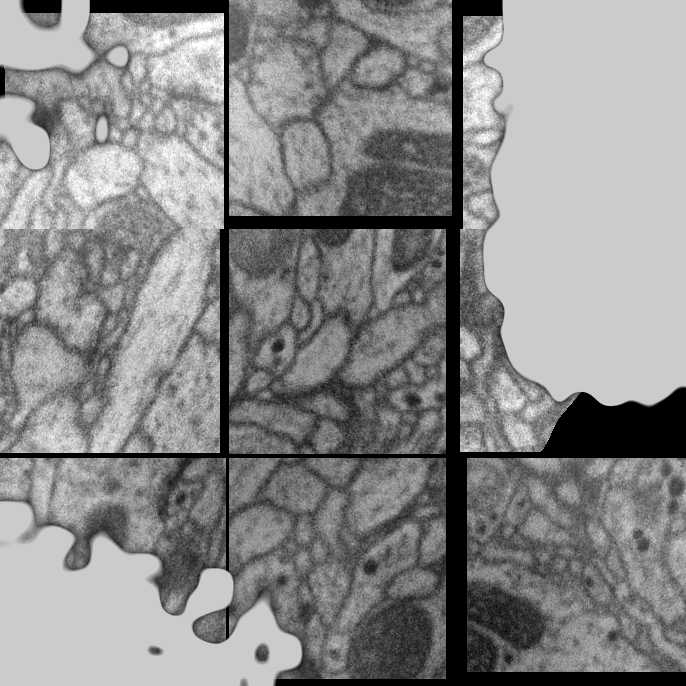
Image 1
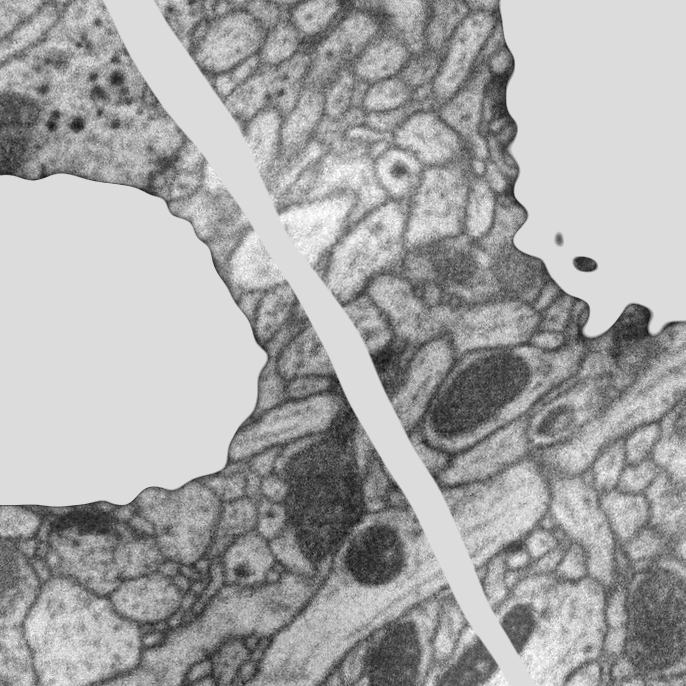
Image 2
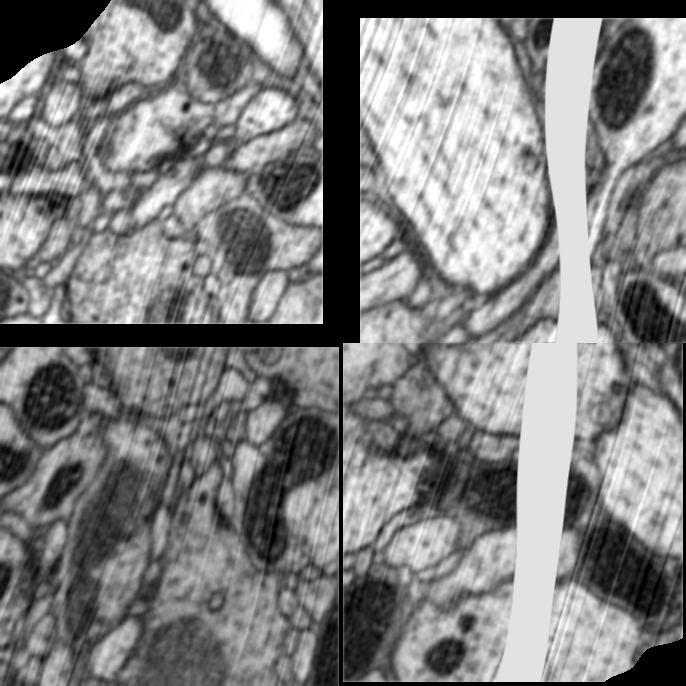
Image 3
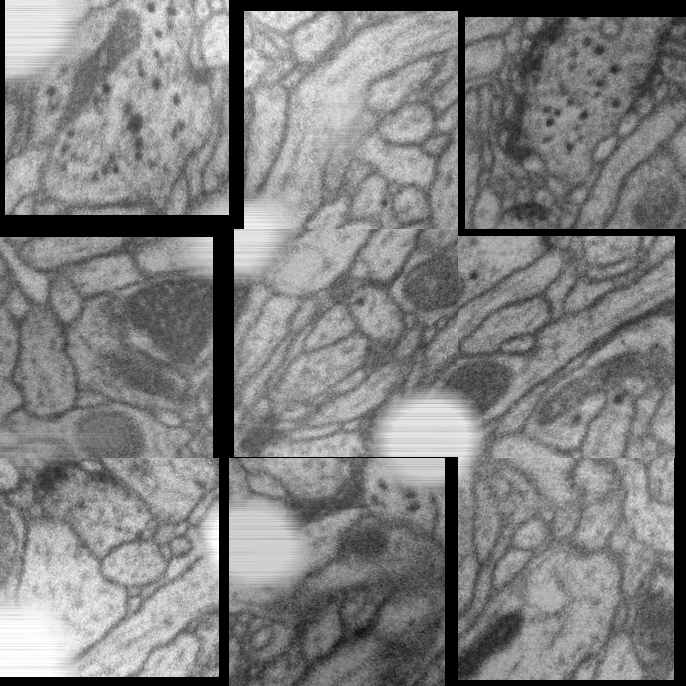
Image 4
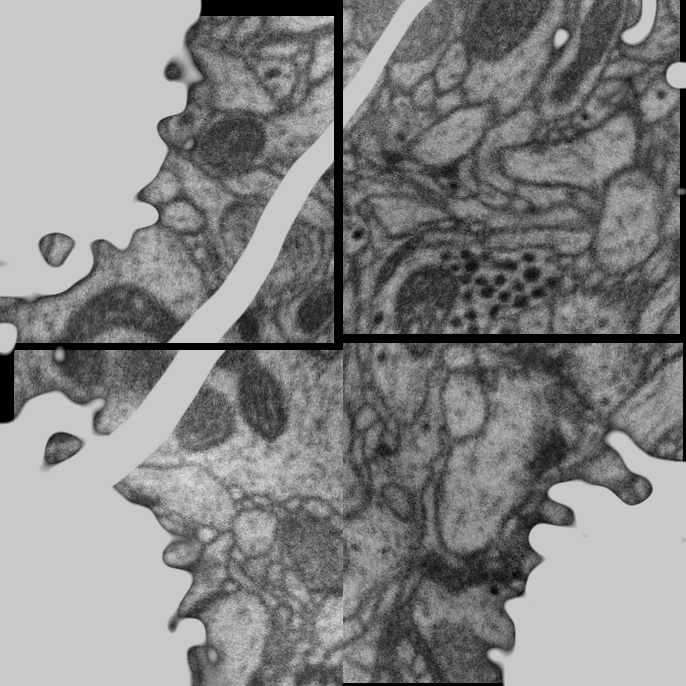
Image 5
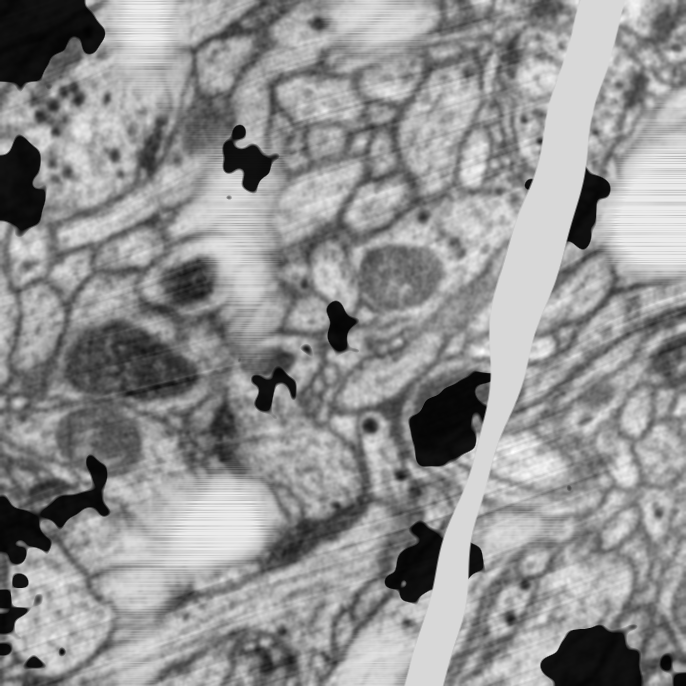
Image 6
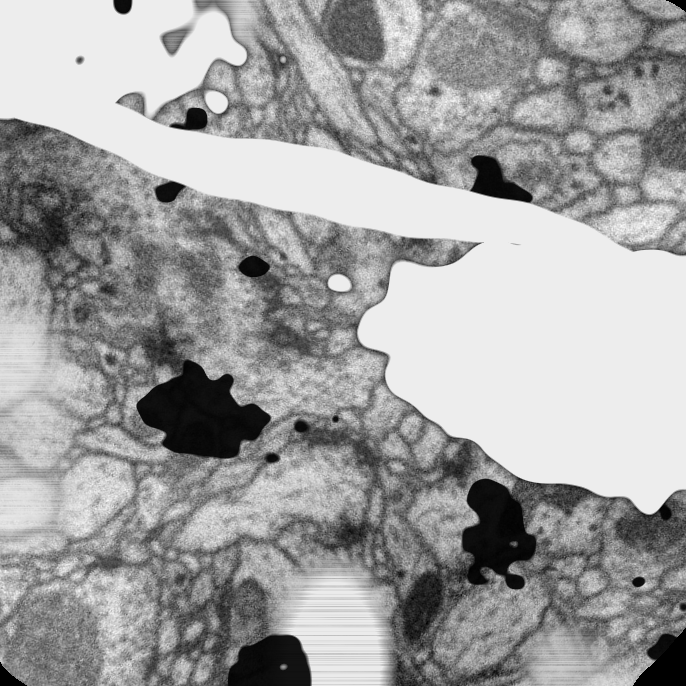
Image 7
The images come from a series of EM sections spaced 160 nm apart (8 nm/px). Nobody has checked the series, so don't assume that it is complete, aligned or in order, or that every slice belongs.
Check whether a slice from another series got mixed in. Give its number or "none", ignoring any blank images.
3

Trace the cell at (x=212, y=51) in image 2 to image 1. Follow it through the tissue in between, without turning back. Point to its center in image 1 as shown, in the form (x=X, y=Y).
(x=387, y=484)

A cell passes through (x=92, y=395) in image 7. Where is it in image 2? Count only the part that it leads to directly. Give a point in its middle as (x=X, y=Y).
(x=99, y=553)

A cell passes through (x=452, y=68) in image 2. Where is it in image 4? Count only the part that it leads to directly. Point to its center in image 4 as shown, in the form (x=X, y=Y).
(x=473, y=61)

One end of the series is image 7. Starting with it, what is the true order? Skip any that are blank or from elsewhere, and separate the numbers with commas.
7, 5, 1, 6, 4, 2

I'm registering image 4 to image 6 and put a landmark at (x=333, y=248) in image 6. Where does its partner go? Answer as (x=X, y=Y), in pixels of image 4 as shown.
(x=373, y=266)

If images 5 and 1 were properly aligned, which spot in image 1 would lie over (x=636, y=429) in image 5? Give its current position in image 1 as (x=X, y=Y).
(x=188, y=254)

